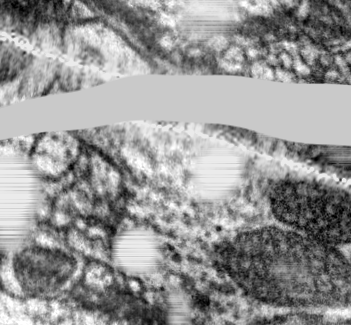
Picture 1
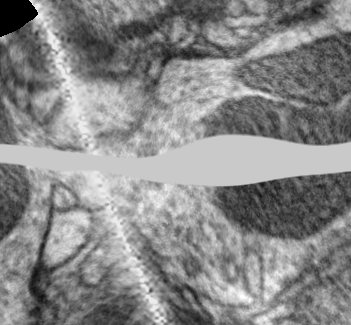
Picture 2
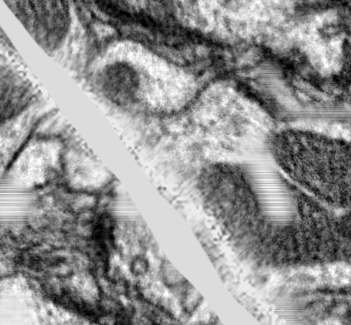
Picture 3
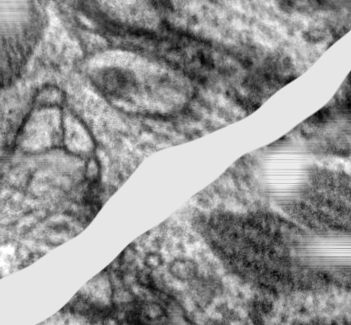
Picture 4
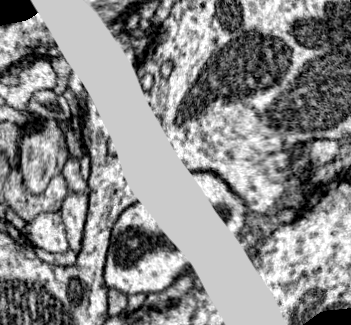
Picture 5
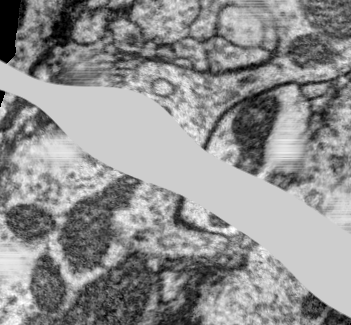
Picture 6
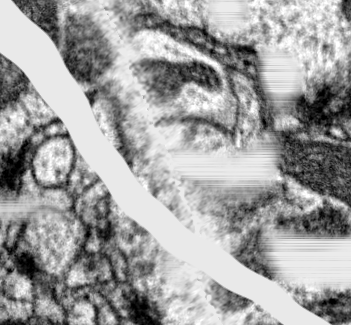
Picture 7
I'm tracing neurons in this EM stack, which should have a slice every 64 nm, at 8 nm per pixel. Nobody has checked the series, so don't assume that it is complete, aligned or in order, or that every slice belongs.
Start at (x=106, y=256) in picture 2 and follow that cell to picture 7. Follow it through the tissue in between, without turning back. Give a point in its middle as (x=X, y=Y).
(x=49, y=245)

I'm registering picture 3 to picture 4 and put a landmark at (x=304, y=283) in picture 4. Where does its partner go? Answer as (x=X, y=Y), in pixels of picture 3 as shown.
(x=312, y=251)

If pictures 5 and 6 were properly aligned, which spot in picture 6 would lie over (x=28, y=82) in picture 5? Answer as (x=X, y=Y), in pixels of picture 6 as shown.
(x=103, y=13)

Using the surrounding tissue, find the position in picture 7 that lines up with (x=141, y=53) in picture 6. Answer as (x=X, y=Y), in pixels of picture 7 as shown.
(x=100, y=254)

